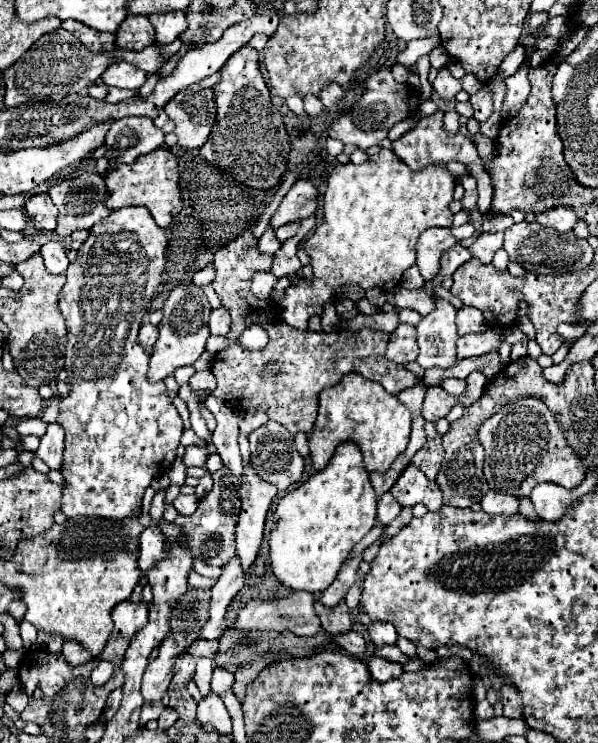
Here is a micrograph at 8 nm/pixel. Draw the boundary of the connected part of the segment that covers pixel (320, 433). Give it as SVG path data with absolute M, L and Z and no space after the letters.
M356 372L344 374L344 378L320 392L320 406L314 430L308 436L310 456L314 468L320 470L328 464L338 444L354 440L362 454L368 472L386 472L394 458L404 452L410 438L410 410L398 400L398 396L384 390L382 384L362 378Z

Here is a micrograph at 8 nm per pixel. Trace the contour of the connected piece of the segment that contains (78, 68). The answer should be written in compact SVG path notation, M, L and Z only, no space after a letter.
M58 28L54 32L44 34L20 60L16 60L10 70L4 72L4 82L6 82L6 98L4 104L8 108L26 104L26 102L60 102L64 96L72 92L82 92L90 88L96 78L102 76L102 72L112 64L112 62L128 62L134 64L136 68L144 72L158 72L160 66L164 64L160 60L160 48L156 46L146 46L140 52L130 52L130 50L110 50L110 52L90 52L86 50L68 30Z

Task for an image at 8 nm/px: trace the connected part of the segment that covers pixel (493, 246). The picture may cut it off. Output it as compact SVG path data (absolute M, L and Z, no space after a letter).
M496 232L496 234L482 234L468 250L474 258L478 258L480 262L484 264L490 264L492 262L492 256L496 254L496 250L502 248L502 242L504 242L504 234L502 232Z

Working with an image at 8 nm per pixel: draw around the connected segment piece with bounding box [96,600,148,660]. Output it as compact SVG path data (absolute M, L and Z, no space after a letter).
M120 602L112 610L114 630L106 642L104 652L96 660L112 660L112 656L122 658L132 636L148 624L148 604L146 602Z

